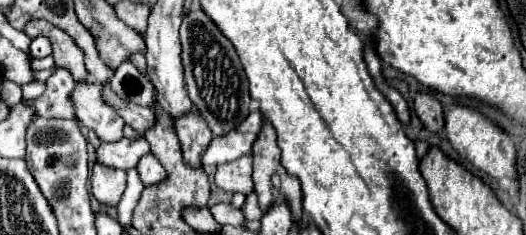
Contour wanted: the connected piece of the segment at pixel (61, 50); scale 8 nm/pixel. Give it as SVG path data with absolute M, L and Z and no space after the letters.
M32 21L32 23L28 23L24 33L32 39L38 35L48 37L52 41L52 49L54 49L52 57L56 61L56 67L68 69L74 77L74 83L86 81L88 71L84 67L84 51L62 29L58 29L56 25L50 25L46 21Z

